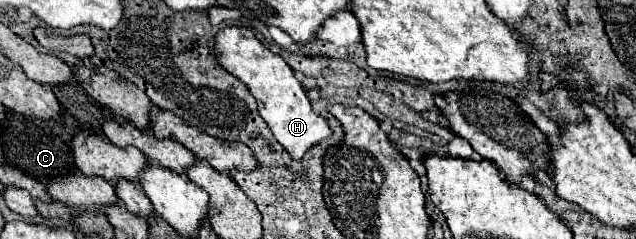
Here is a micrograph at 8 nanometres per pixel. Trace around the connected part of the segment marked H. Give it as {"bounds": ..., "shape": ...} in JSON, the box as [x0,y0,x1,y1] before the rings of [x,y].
{"bounds":[216,27,332,161],"shape":[[[238,27],[220,29],[216,35],[216,55],[226,71],[230,71],[232,75],[236,75],[240,81],[246,83],[246,87],[258,101],[258,111],[262,119],[268,123],[278,143],[296,161],[300,161],[308,149],[332,137],[328,121],[322,115],[314,113],[312,103],[306,91],[302,89],[300,81],[296,79],[294,71],[290,69],[290,65],[280,55],[264,47],[250,29],[238,29]]]}

